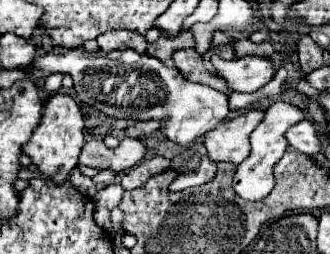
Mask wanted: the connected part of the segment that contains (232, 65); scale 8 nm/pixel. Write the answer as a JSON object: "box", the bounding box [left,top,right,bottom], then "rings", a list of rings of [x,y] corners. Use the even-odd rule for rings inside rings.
{"box":[211,57,273,93],"rings":[[[211,57],[215,75],[225,79],[229,91],[255,93],[273,77],[273,63],[265,57],[241,57],[237,61],[227,61],[221,57]]]}

